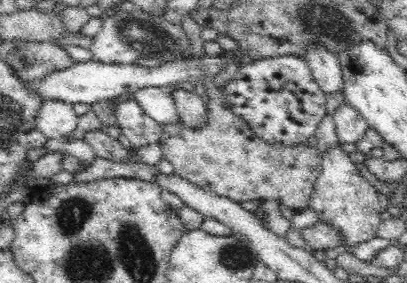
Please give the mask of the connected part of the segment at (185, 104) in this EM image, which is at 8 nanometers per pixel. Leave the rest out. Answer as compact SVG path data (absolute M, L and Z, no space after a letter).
M178 86L173 87L171 96L178 118L183 124L189 127L197 127L207 120L203 97Z

